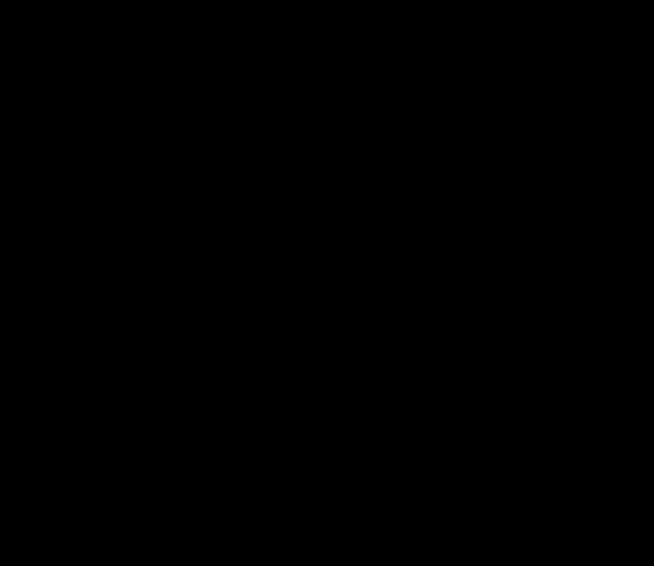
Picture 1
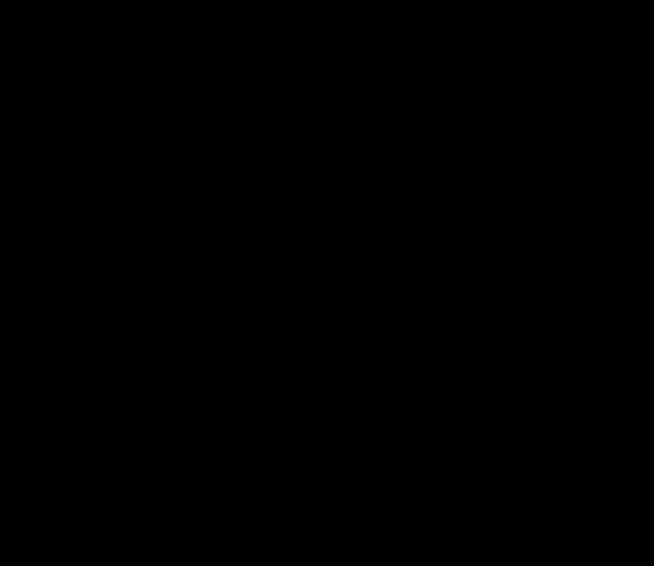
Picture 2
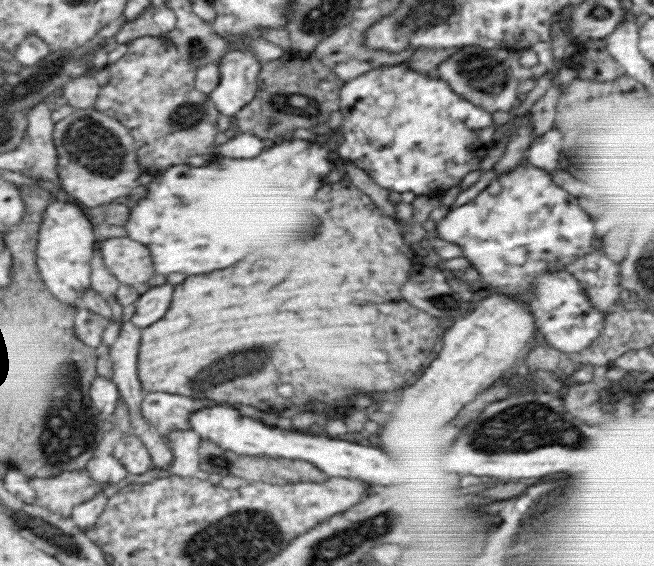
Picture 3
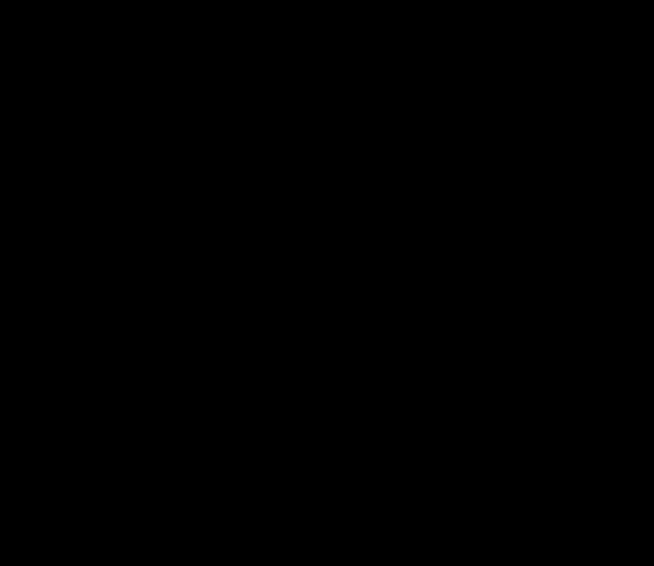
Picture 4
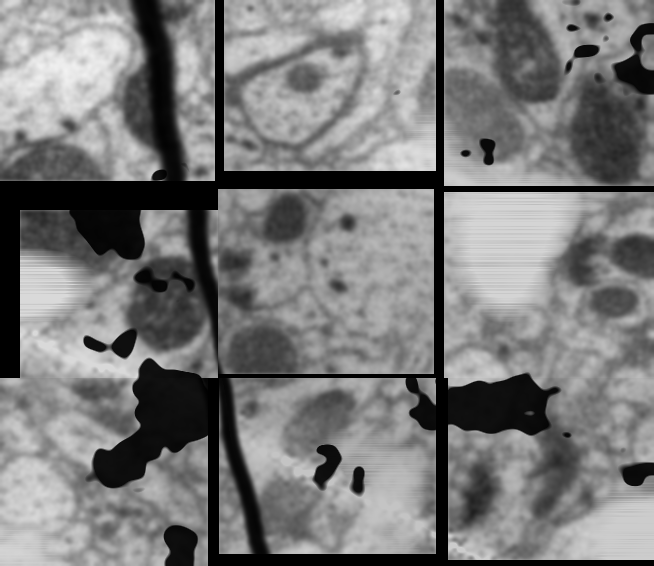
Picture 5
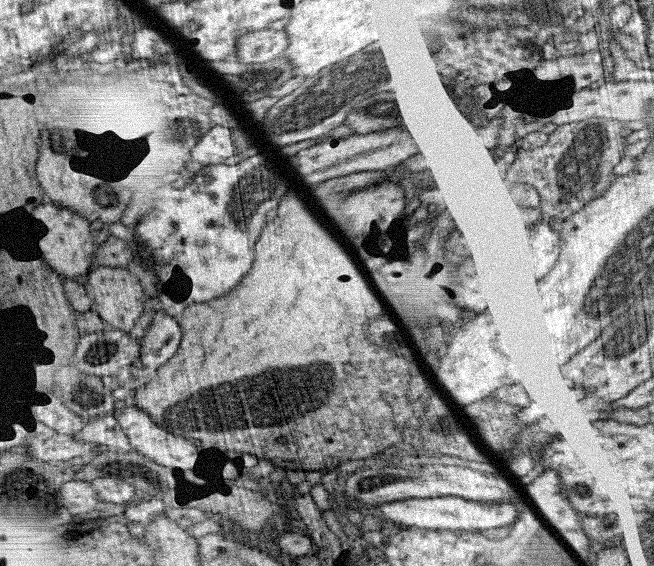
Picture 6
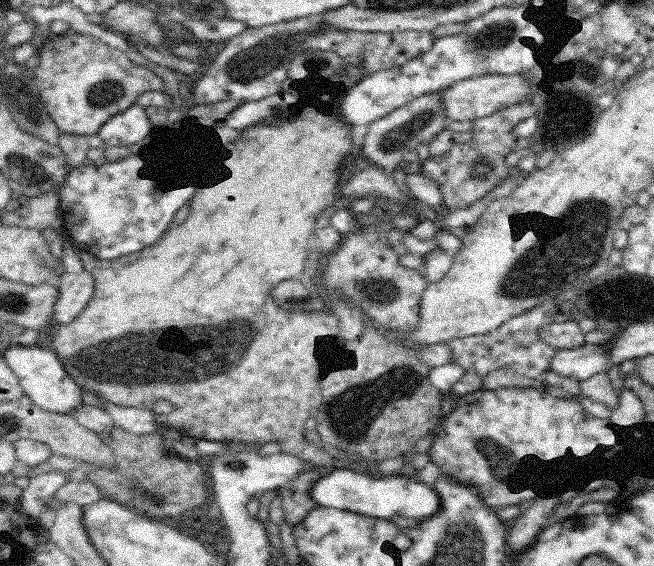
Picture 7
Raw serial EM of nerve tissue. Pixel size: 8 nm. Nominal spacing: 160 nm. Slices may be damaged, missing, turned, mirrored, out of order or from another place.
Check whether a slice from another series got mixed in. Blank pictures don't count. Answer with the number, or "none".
5

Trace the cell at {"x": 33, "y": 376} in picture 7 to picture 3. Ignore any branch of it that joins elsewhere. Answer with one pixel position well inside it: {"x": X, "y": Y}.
{"x": 247, "y": 438}

